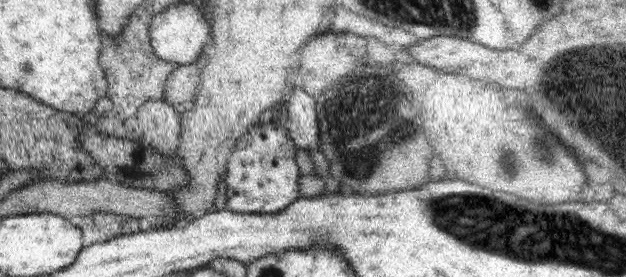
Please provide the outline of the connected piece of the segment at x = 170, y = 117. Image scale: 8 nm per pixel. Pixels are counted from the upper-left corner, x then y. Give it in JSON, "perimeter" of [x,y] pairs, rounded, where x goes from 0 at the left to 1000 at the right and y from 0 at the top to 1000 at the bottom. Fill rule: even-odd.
{"perimeter":[[[238,365],[220,390],[216,437],[222,498],[259,574],[284,578],[288,415],[262,365]]]}

